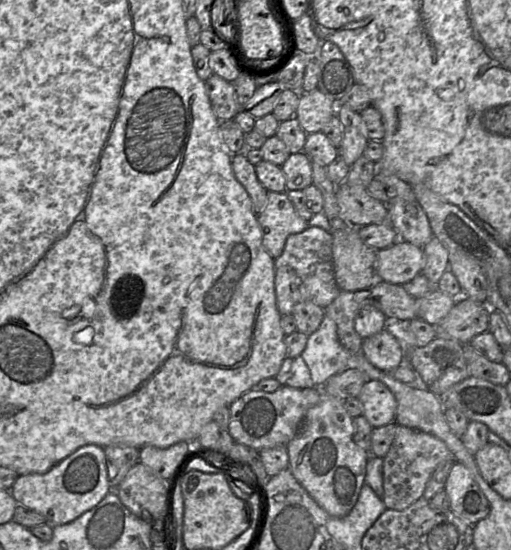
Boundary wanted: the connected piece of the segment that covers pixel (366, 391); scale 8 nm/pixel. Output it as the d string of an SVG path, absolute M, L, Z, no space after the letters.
M367 381L358 399L363 404L363 416L373 428L395 421L397 400L391 390L381 381Z

